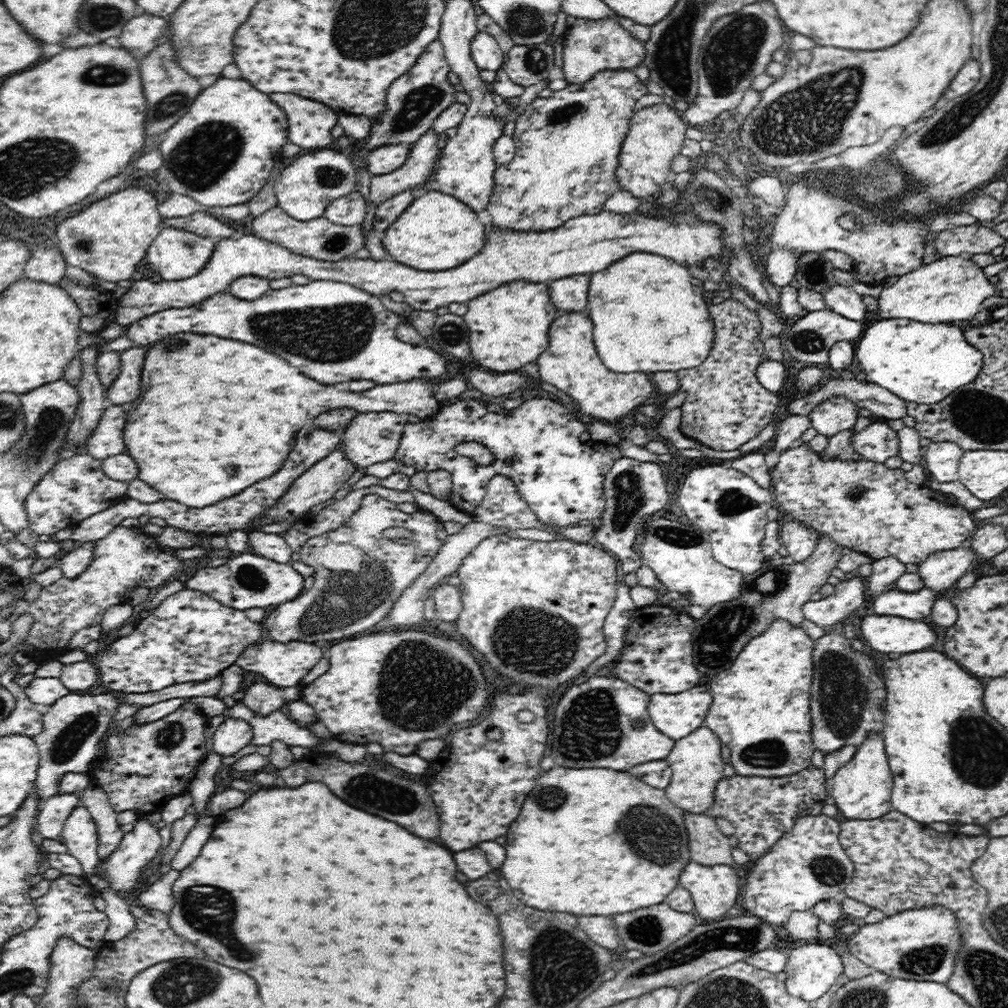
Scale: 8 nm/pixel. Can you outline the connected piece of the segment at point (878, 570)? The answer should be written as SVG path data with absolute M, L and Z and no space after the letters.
M894 557L872 561L872 573L867 577L866 593L876 600L886 592L886 587L896 583L904 574L906 567Z

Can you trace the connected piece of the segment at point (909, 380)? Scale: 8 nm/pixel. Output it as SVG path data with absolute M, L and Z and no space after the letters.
M879 319L855 342L855 363L867 374L868 383L918 404L940 402L954 390L974 382L982 360L982 353L964 338L961 324Z

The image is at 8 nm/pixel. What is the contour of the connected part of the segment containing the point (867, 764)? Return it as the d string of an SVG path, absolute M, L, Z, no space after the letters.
M868 735L854 758L838 768L829 780L830 800L847 820L872 820L883 817L893 808L891 794L893 774L888 764L888 755L884 749L883 735Z

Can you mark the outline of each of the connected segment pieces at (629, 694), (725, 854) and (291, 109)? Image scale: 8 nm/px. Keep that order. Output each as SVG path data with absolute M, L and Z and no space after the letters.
M595 675L587 682L568 688L556 706L552 722L554 726L550 734L550 756L556 766L574 769L596 766L596 768L628 770L642 762L664 760L670 754L675 741L654 726L648 712L649 698L650 695L643 690L616 677Z
M683 813L688 829L691 861L702 866L734 866L728 837L719 831L713 817L704 814Z
M274 93L269 96L288 114L290 143L314 150L338 146L330 130L337 125L341 113L296 94Z

